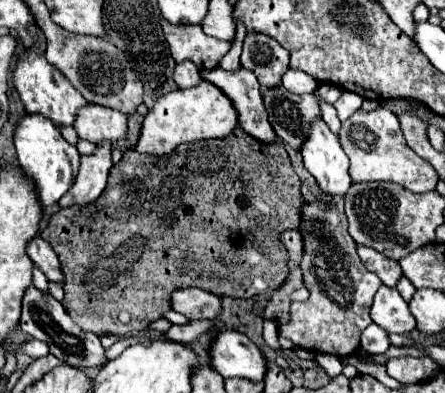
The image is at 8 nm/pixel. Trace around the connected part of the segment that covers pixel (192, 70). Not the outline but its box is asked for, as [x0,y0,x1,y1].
[173,61,201,89]

